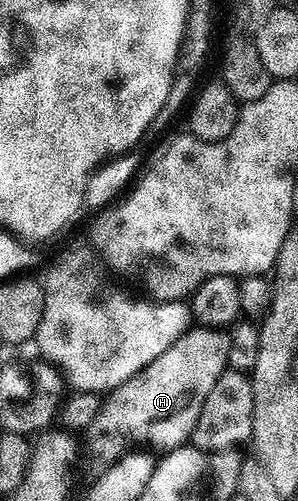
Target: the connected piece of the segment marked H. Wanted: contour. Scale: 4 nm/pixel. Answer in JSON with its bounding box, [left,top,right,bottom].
[86,326,231,461]

